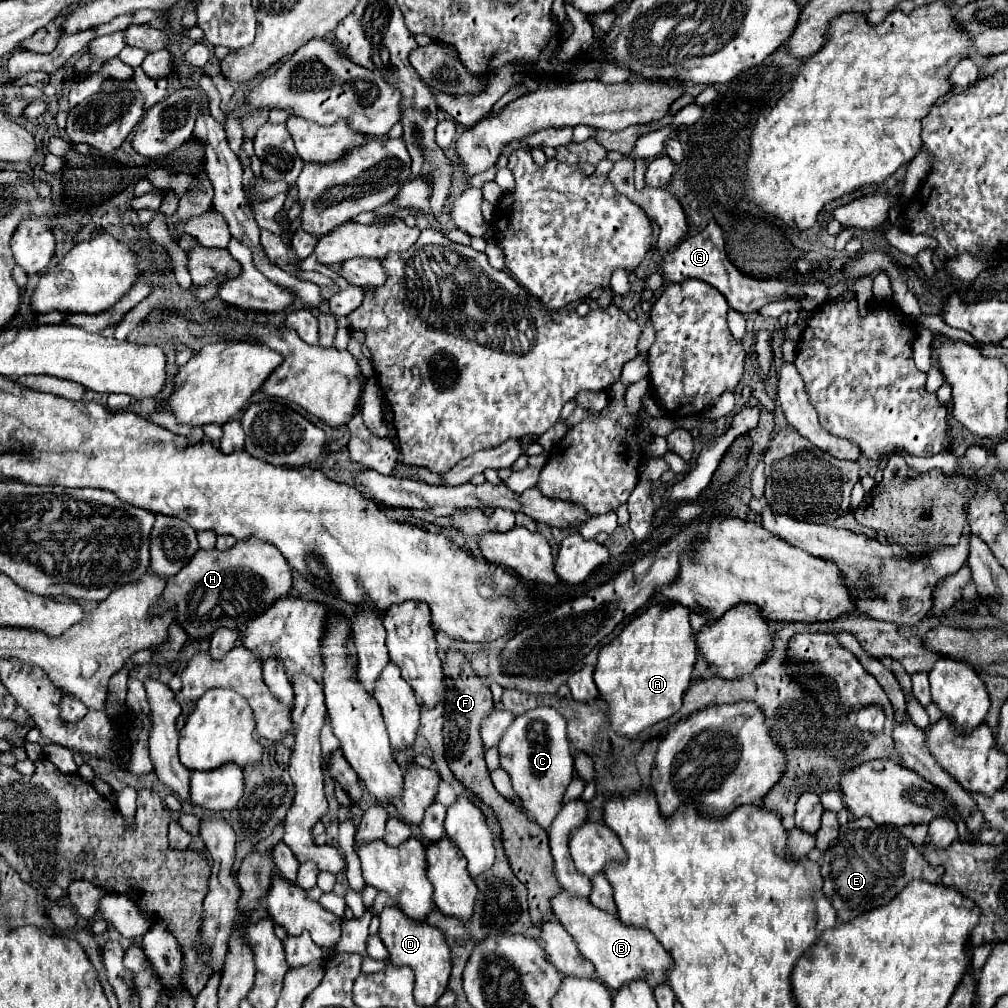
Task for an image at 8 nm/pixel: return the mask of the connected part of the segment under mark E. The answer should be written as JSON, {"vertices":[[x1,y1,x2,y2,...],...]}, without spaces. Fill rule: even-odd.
{"vertices":[[869,816,841,826,839,836,823,854,821,874,825,880,825,894,837,910,837,922,849,922,881,904,893,900,911,880,927,880,937,884,943,866,931,866,921,850,911,844,897,828,873,822]]}

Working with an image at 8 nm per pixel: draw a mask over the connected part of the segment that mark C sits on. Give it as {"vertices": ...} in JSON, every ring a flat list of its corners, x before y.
{"vertices":[[539,706,515,716,497,744,501,768,511,776,513,788,521,796,527,814,545,830,551,828,551,822,561,810,563,792,573,778,573,754,565,728,565,718,557,710]]}

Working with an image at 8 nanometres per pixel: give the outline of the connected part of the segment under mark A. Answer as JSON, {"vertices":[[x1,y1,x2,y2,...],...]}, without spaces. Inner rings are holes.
{"vertices":[[653,604,599,650,595,684,609,704,607,714,617,734,633,738,643,728,669,718,681,708,681,698,689,688,697,662,689,612,681,604]]}

